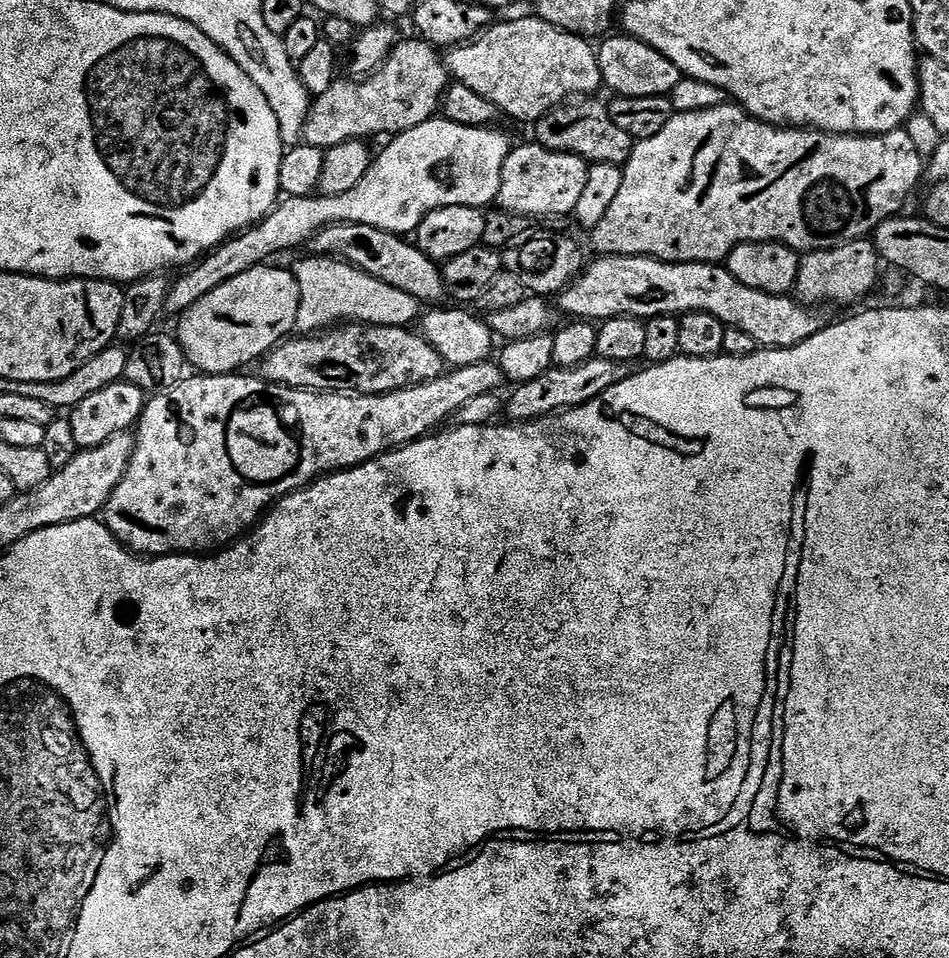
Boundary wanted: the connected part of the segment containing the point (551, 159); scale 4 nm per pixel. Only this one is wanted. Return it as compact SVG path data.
M535 142L513 147L502 166L502 186L496 195L496 204L503 211L519 216L571 217L586 186L588 166L587 160L574 154L555 152Z

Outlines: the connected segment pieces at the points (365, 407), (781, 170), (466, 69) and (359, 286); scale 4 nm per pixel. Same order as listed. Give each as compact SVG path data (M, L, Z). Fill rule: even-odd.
M491 359L478 362L474 366L453 368L445 371L444 375L434 378L425 384L413 388L403 388L397 392L374 394L373 396L358 396L350 392L314 392L307 388L287 388L284 384L270 384L255 375L245 374L192 374L179 380L174 386L155 393L145 403L144 412L140 415L140 422L134 429L134 443L132 454L128 458L124 475L120 477L108 501L104 503L102 519L104 525L113 532L125 548L144 558L153 556L174 556L177 554L208 554L213 550L223 550L233 542L241 539L271 509L272 505L283 496L307 488L314 480L334 472L343 472L345 468L356 468L381 456L383 452L390 452L393 448L401 448L413 440L420 440L429 435L443 420L448 420L456 411L467 409L468 403L483 396L492 396L499 390L500 384L505 383L499 363Z
M732 102L719 104L710 110L678 112L670 122L666 122L666 126L662 126L662 130L658 130L658 134L654 134L654 138L646 138L633 147L632 157L623 165L624 177L622 190L618 190L618 198L614 198L610 211L604 215L602 222L591 229L592 248L600 256L652 256L656 260L666 260L669 264L720 264L727 261L729 254L737 246L749 242L784 244L801 254L817 252L823 248L836 248L847 240L859 240L875 233L882 222L903 213L908 195L915 190L916 183L921 183L925 163L925 157L918 154L914 141L904 128L895 128L892 132L883 132L877 136L862 136L821 132L807 126L777 126L748 115L743 108Z
M535 14L521 20L508 20L505 24L493 23L491 28L480 33L475 40L461 44L449 51L446 63L451 79L458 84L470 86L474 94L482 94L486 102L495 106L497 113L509 116L512 120L535 122L546 113L573 98L588 98L601 91L604 79L598 66L597 49L592 48L587 39L574 32L564 32Z
M309 255L307 259L294 268L296 281L300 287L300 309L296 328L305 333L323 330L337 322L408 326L411 325L412 319L415 321L421 315L420 301L366 274L361 268L330 256Z

